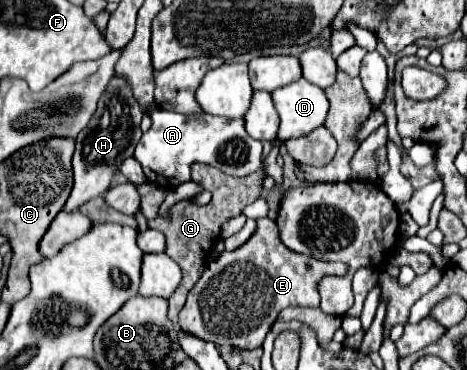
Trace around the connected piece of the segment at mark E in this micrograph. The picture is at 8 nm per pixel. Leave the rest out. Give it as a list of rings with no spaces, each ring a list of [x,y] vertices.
[[[258,218],[256,232],[234,252],[222,252],[214,262],[206,264],[204,274],[188,294],[186,306],[178,316],[180,328],[208,342],[230,344],[242,350],[256,350],[278,314],[288,306],[318,308],[318,282],[324,276],[344,276],[346,264],[322,262],[312,256],[296,254],[278,240],[276,222]]]

